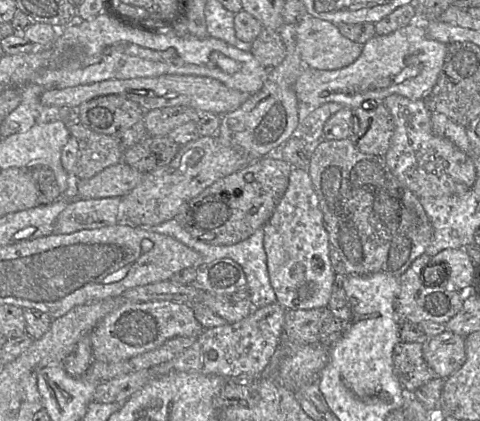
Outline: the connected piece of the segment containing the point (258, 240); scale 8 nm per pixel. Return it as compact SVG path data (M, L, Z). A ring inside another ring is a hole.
M171 219L155 226L137 226L148 229L149 231L167 235L180 241L189 248L195 250L201 255L201 263L209 263L220 258L229 258L238 263L246 276L246 287L250 291L249 299L251 300L254 309L259 309L266 305L277 302L275 292L270 284L270 279L267 270L267 257L264 250L264 230L257 229L250 237L233 245L209 245L202 241L193 238L186 232L176 219Z

